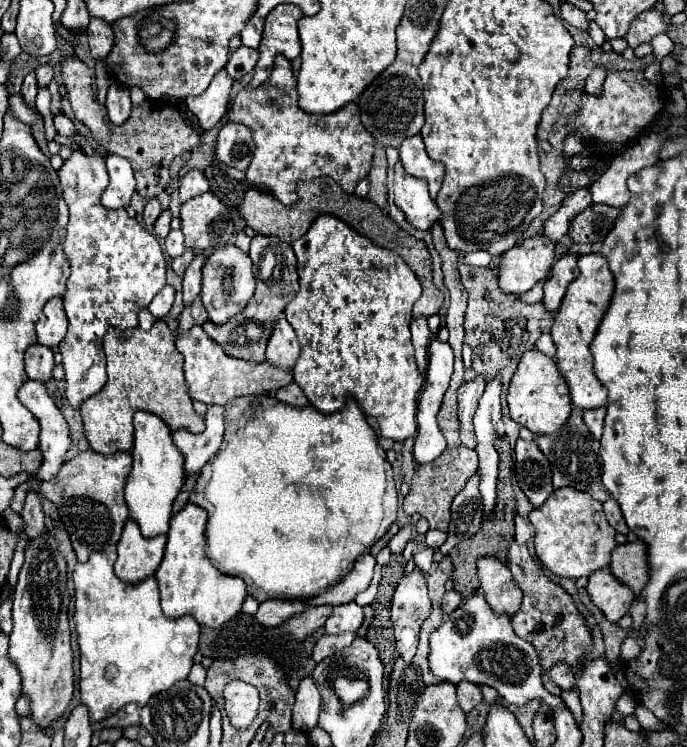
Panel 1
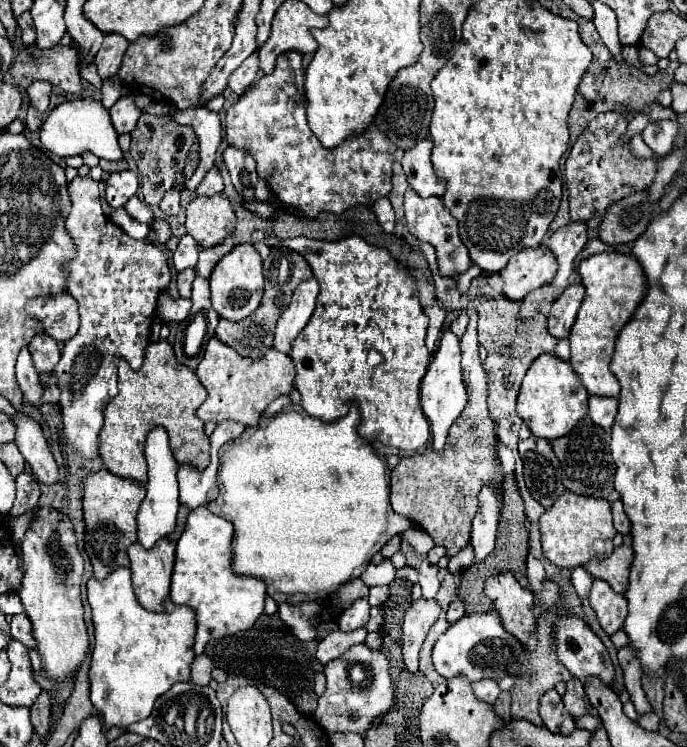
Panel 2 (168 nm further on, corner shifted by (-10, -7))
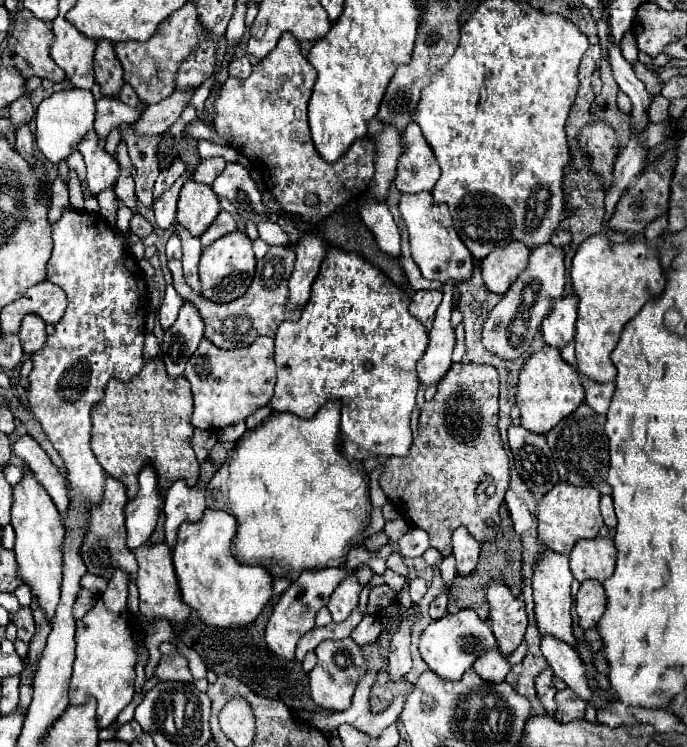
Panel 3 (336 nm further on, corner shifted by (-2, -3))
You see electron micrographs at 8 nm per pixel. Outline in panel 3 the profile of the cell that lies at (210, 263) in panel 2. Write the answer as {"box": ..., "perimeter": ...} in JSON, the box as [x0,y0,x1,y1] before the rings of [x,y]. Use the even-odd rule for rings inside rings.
{"box":[201,211,237,249],"perimeter":[[[221,211],[221,213],[217,215],[217,219],[213,221],[213,225],[201,235],[201,247],[207,249],[209,245],[213,245],[213,241],[217,241],[219,237],[229,235],[229,233],[233,233],[233,231],[237,231],[237,225],[235,225],[233,217],[231,217],[227,211]]]}

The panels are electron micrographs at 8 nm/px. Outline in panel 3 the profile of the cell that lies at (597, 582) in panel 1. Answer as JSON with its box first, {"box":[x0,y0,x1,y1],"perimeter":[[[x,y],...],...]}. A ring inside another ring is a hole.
{"box":[577,581,607,629],"perimeter":[[[583,581],[577,593],[577,615],[583,629],[591,629],[599,623],[599,617],[605,613],[607,595],[599,581]]]}

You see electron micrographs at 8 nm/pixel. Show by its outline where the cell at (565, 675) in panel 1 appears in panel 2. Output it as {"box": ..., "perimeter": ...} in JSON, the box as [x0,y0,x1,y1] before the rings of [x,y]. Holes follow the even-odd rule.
{"box":[563,679,591,719],"perimeter":[[[571,679],[567,681],[567,693],[563,695],[563,703],[565,703],[565,709],[577,719],[577,717],[583,717],[589,713],[591,705],[589,705],[589,699],[585,695],[585,687],[579,679]]]}

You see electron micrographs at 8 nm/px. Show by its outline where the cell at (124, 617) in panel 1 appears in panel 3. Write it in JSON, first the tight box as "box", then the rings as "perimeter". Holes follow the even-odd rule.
{"box":[69,569,139,727],"perimeter":[[[117,569],[109,579],[107,589],[97,595],[95,605],[85,613],[77,623],[77,651],[75,667],[69,687],[69,703],[83,705],[89,697],[97,699],[97,725],[109,727],[117,715],[131,703],[135,695],[135,665],[139,661],[139,643],[133,637],[127,613],[127,595],[129,595],[129,573]]]}

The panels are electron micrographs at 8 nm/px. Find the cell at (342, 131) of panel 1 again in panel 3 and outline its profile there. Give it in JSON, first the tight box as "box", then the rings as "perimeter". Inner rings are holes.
{"box":[215,33,375,221],"perimeter":[[[291,33],[281,35],[277,47],[253,65],[253,73],[247,79],[227,79],[221,93],[215,99],[215,129],[235,151],[245,155],[255,171],[259,171],[267,191],[281,203],[289,213],[299,213],[305,221],[319,221],[327,217],[335,207],[349,201],[361,199],[369,189],[375,175],[375,141],[365,137],[355,141],[335,163],[327,163],[317,153],[309,125],[307,125],[307,101],[315,83],[315,69],[299,51],[299,41]]]}

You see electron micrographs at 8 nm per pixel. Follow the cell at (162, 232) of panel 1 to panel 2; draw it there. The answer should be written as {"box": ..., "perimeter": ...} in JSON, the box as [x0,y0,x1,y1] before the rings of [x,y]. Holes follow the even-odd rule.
{"box":[151,219,171,245],"perimeter":[[[155,219],[151,227],[153,227],[155,235],[157,235],[157,241],[159,241],[161,245],[165,245],[165,241],[171,237],[171,229],[169,229],[169,225],[167,225],[163,219]]]}

